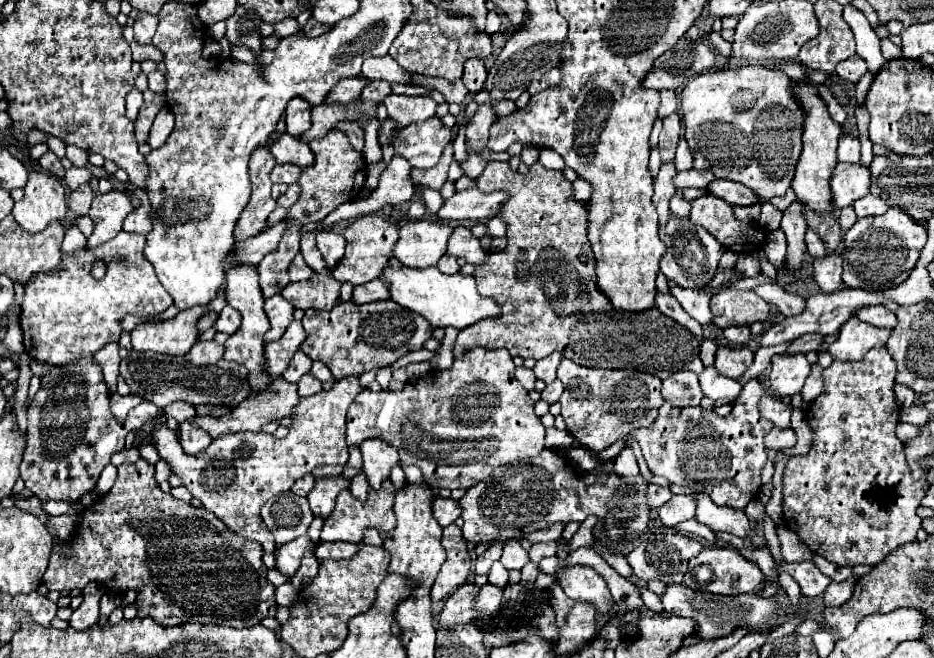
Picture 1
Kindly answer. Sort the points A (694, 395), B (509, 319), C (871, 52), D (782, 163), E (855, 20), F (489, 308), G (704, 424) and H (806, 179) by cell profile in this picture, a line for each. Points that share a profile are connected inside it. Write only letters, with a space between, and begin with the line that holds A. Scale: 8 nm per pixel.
A
B
C E
D
F
G
H

